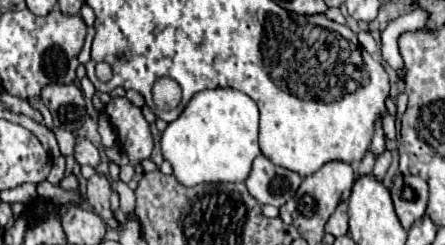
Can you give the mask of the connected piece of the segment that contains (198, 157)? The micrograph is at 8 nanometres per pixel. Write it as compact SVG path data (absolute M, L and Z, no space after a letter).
M232 87L204 89L188 101L176 121L168 123L160 139L160 149L172 165L172 175L184 187L244 181L254 157L260 155L258 107L248 95Z

